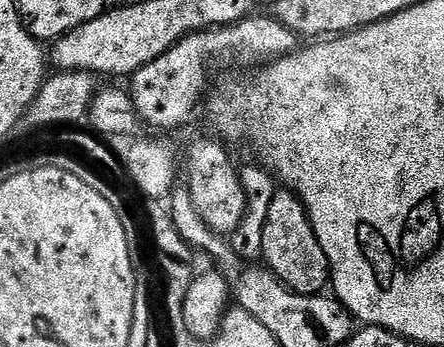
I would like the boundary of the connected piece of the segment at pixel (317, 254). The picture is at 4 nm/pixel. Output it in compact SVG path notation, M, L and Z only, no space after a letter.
M279 189L275 197L271 197L271 205L267 205L261 259L264 266L275 272L279 281L296 295L320 295L330 286L327 253L323 253L323 245L319 245L319 237L315 237L307 209L294 191Z

